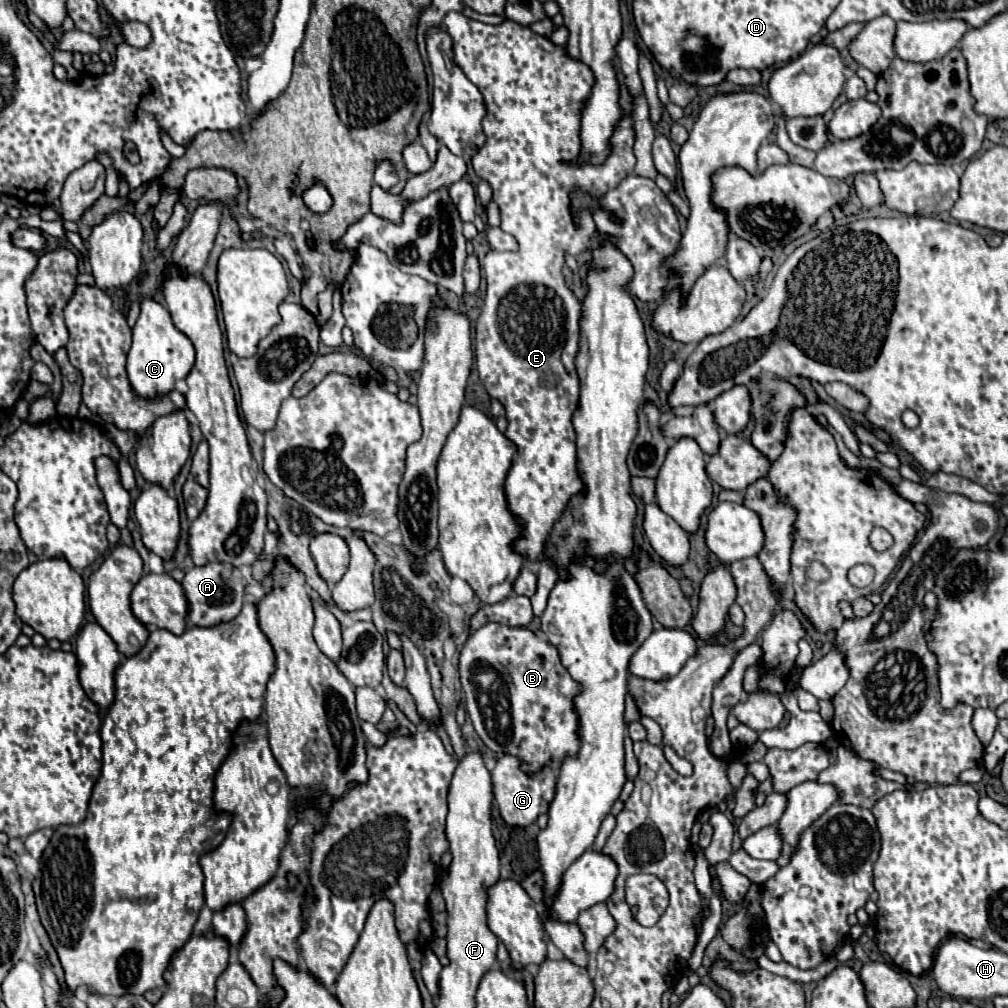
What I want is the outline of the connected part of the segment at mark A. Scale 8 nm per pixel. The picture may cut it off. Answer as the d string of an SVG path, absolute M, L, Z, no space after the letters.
M207 563L203 567L193 567L189 573L185 573L181 581L187 599L189 599L189 623L207 627L207 625L217 625L223 621L231 621L237 617L245 603L245 577L241 571L233 565L225 563Z

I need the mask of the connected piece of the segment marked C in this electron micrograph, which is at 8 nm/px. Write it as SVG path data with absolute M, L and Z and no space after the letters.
M145 297L141 301L139 319L133 325L133 345L127 355L127 373L137 395L155 397L161 393L169 393L175 387L177 379L187 377L193 363L195 363L193 343L185 333L181 333L173 325L169 309L157 303L153 297Z

